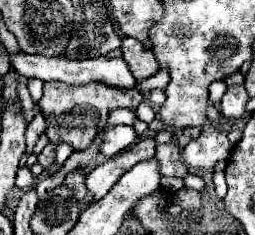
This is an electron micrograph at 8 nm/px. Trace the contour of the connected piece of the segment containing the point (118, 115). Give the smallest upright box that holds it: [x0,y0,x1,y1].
[107,110,137,124]

